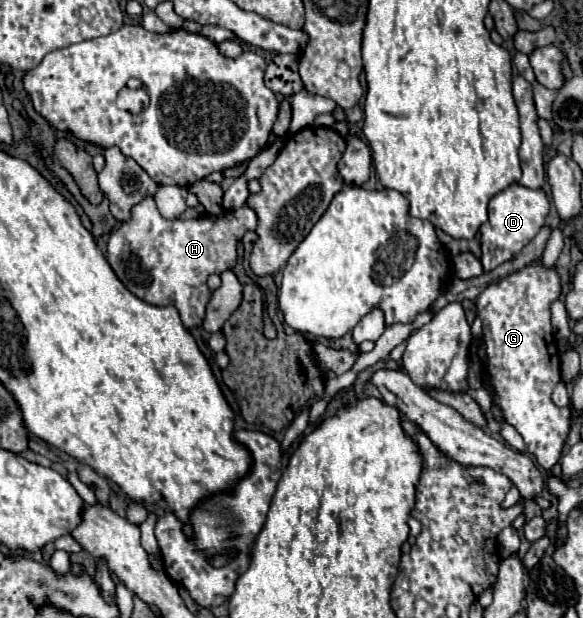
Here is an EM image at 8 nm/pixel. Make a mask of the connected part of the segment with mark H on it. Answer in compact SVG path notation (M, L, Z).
M146 196L132 208L130 220L122 222L108 238L106 260L120 282L140 300L156 306L174 304L186 328L200 326L204 308L210 300L206 280L210 274L222 274L236 264L236 246L248 230L258 224L256 212L248 204L216 216L202 216L194 220L164 220L152 196Z

